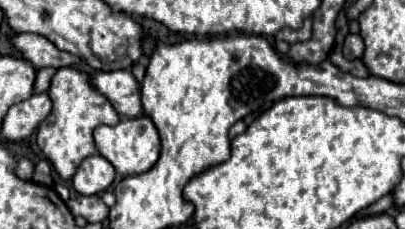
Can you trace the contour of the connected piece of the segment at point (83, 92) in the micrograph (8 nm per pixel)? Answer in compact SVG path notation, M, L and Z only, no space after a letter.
M73 67L57 69L47 93L53 101L53 109L37 129L37 145L47 155L59 177L67 181L75 175L83 159L95 155L93 129L97 125L117 125L121 117L117 115L113 105L91 87L89 75L81 69L73 69Z

